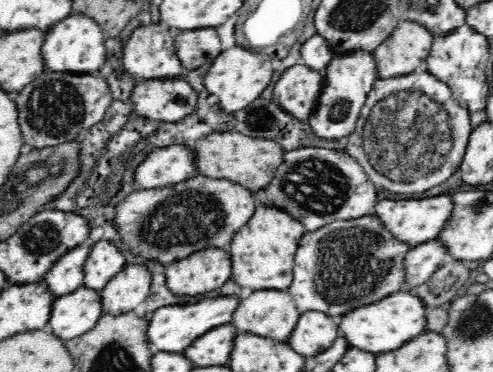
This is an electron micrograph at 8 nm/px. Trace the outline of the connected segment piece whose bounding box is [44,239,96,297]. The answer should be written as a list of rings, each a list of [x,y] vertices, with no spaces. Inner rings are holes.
[[[86,239],[81,245],[65,252],[46,272],[44,282],[49,284],[56,296],[61,297],[85,287],[84,266],[95,243],[92,239]]]

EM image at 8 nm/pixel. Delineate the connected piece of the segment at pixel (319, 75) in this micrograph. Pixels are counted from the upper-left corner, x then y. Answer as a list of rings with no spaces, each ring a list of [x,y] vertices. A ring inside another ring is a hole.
[[[302,63],[295,64],[292,68],[288,68],[286,72],[279,74],[278,84],[274,86],[272,95],[274,100],[280,105],[288,114],[294,118],[308,122],[312,116],[316,106],[318,106],[318,98],[322,94],[324,88],[324,72],[317,71],[308,65]]]

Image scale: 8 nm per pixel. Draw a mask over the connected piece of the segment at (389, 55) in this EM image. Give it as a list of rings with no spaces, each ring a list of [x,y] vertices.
[[[398,18],[392,34],[372,52],[377,62],[378,78],[410,74],[425,67],[435,37],[424,25]]]

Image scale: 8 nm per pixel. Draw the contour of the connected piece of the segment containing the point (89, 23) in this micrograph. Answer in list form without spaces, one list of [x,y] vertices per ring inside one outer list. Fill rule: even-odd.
[[[68,16],[62,22],[54,24],[50,34],[46,36],[46,46],[44,46],[44,60],[46,66],[54,72],[60,70],[76,70],[76,72],[94,72],[98,70],[104,60],[106,60],[107,36],[96,19],[86,16]]]

